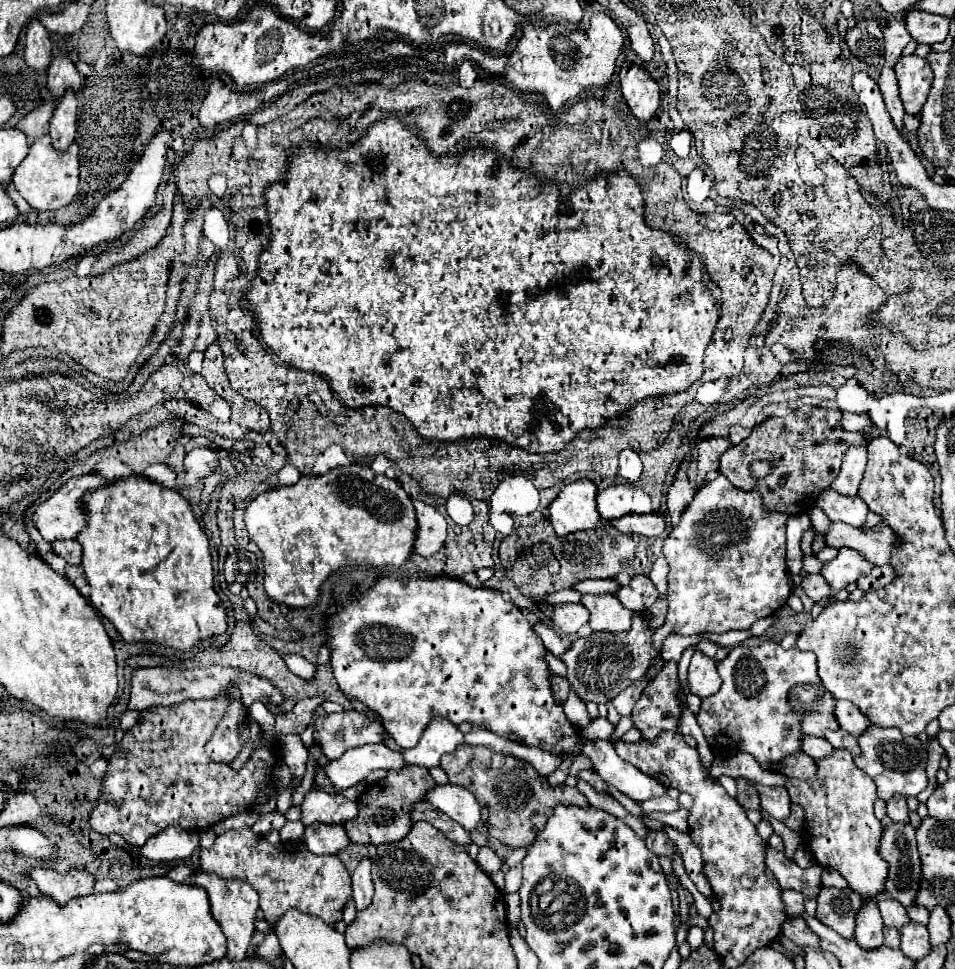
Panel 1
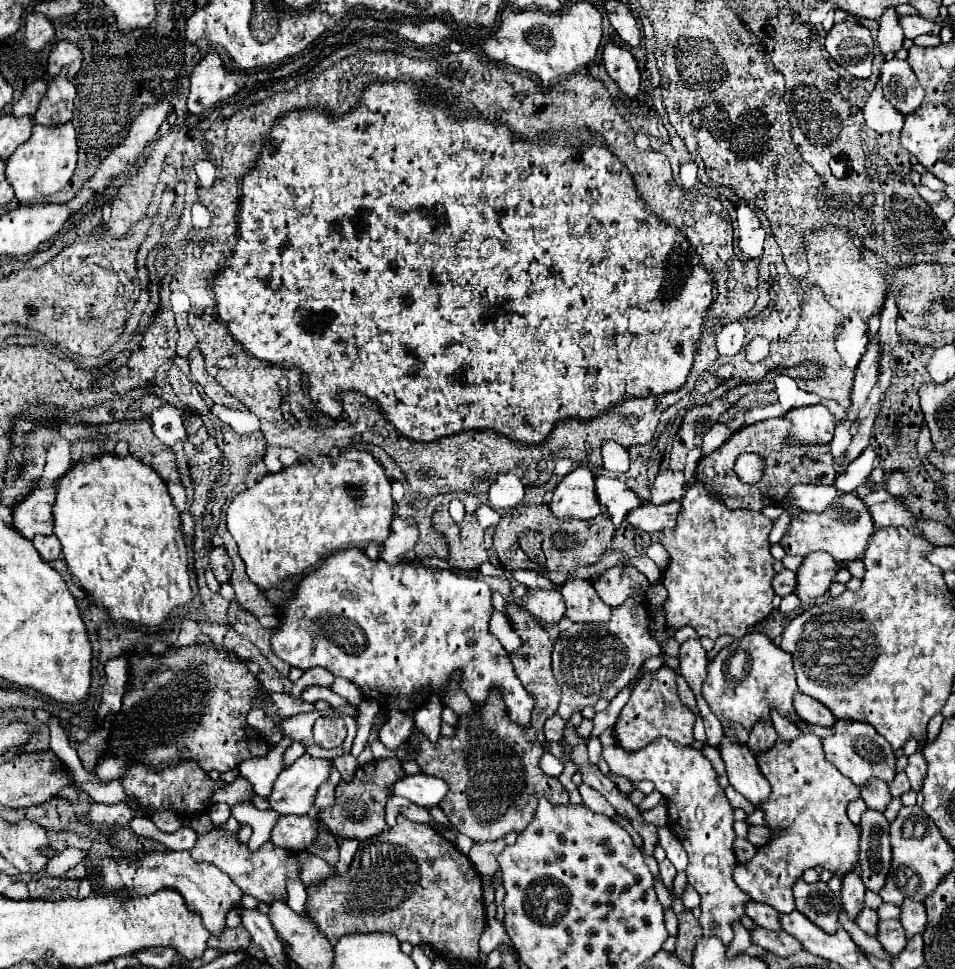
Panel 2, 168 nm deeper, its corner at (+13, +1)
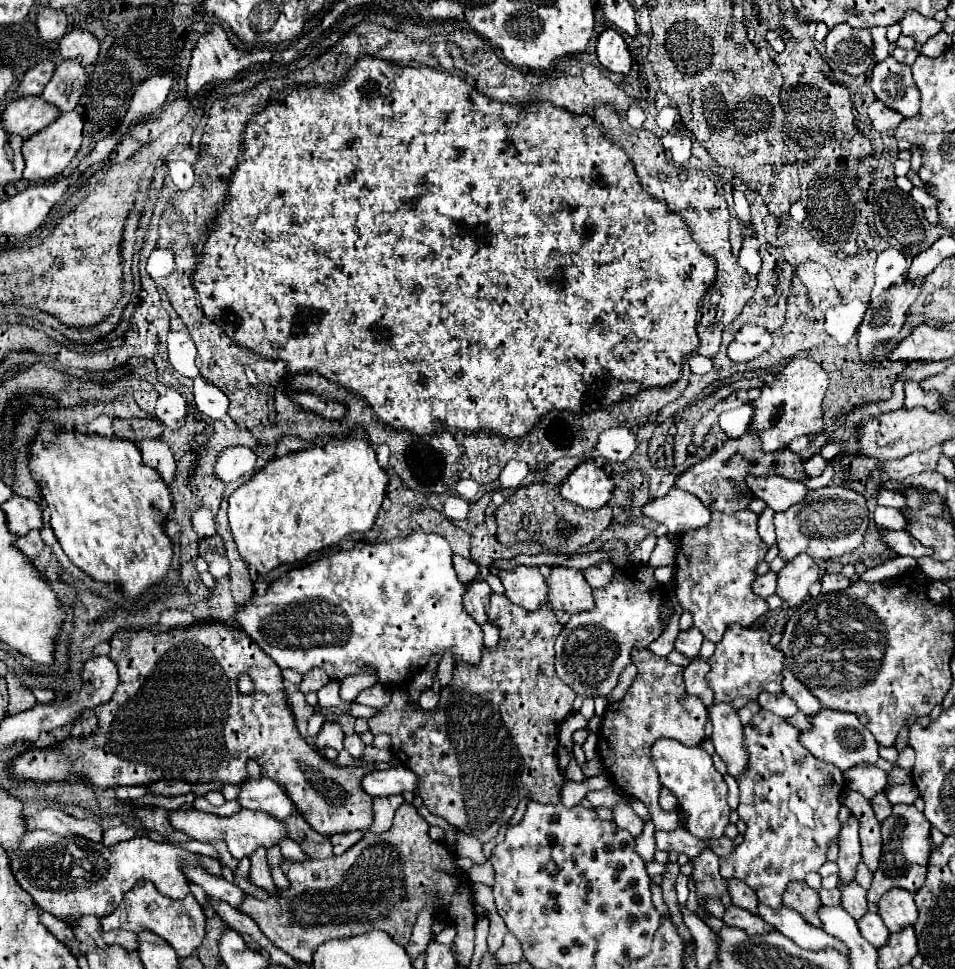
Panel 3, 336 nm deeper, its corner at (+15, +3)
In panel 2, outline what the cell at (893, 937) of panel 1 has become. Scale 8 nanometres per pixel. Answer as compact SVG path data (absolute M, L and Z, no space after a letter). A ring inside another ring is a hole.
M863 907L863 911L855 917L855 923L857 923L867 935L873 935L873 937L875 937L875 925L877 925L877 921L879 921L877 913L875 913L873 909L869 909L869 907Z

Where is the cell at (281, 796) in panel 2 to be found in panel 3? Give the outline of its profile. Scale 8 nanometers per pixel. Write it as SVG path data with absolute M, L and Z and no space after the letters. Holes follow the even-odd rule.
M263 777L261 781L245 781L237 801L245 809L265 811L277 819L287 819L297 811L287 791L269 777Z

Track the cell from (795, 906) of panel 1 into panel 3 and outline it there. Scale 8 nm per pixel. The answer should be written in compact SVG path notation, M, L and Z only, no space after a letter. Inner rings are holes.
M761 709L745 727L743 735L745 749L749 751L749 763L737 779L741 791L737 813L747 823L747 833L733 855L721 861L721 875L725 879L739 879L747 883L757 893L761 903L777 909L783 905L785 887L795 879L805 879L805 875L811 871L819 871L819 867L827 861L825 853L829 849L829 843L839 841L841 823L837 815L841 807L841 793L845 789L845 777L837 767L813 757L799 743L799 729L769 711Z

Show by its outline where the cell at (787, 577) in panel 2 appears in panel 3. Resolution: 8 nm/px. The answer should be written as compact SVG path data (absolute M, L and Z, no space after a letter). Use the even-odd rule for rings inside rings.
M769 571L765 575L759 575L759 579L755 579L753 591L761 597L769 597L769 595L775 593L775 583L777 583L777 573Z

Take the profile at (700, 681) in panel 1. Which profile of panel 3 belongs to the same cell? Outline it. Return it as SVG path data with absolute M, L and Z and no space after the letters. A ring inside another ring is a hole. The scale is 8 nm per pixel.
M691 627L687 631L679 631L679 637L675 639L675 649L687 659L695 659L699 655L701 643L703 643L703 635L695 627Z

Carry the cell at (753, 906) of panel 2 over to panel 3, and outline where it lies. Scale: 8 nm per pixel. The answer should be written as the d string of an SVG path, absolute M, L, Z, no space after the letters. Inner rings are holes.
M729 881L729 897L733 901L733 905L741 907L741 909L747 909L751 913L757 913L757 905L759 905L759 899L755 895L753 889L749 889L745 883L741 881Z

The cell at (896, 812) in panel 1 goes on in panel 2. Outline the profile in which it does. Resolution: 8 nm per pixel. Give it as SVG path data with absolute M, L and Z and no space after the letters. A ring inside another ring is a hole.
M873 777L865 785L861 785L859 791L861 791L861 799L867 803L867 807L871 807L875 811L887 809L887 803L891 801L891 793L889 793L887 783L883 779Z

